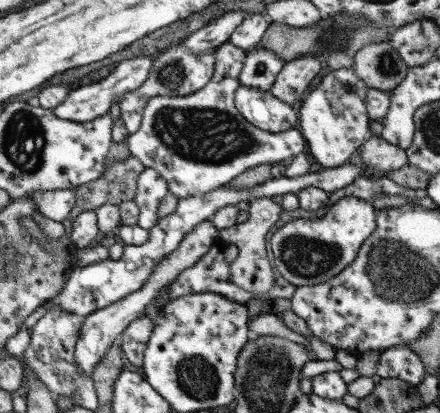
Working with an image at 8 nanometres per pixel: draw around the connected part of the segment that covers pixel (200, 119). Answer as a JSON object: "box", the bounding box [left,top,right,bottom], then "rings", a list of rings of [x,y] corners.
{"box":[127,41,306,198],"rings":[[[226,41],[213,51],[214,63],[211,78],[190,95],[151,97],[144,106],[143,115],[138,129],[128,135],[127,148],[130,156],[140,161],[143,168],[149,168],[158,173],[166,182],[168,193],[174,198],[200,197],[214,189],[228,185],[232,179],[242,174],[246,169],[256,165],[269,165],[279,169],[279,163],[294,158],[306,150],[306,142],[295,127],[278,133],[270,133],[254,127],[236,111],[232,102],[235,89],[239,86],[239,73],[245,56],[245,51]]]}

